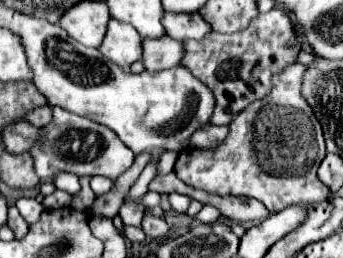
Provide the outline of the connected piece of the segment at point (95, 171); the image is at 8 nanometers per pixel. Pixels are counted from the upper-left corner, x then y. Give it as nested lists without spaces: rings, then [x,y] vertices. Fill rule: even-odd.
[[[53,108],[53,122],[41,130],[41,140],[35,142],[29,154],[35,158],[35,172],[43,182],[61,170],[75,172],[77,176],[109,176],[115,180],[135,160],[135,154],[125,144],[121,144],[119,136],[111,128],[103,128],[103,124],[97,124],[73,112],[65,112],[63,108]]]

